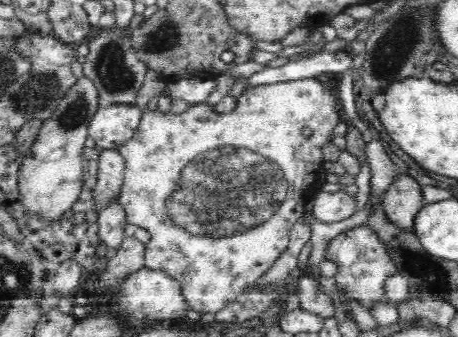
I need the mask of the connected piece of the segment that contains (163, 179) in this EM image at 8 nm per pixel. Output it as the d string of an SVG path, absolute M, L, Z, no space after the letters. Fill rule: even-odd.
M317 78L282 80L279 83L246 88L236 99L231 113L225 112L223 117L217 117L213 113L213 109L204 101L197 105L190 104L188 109L180 114L144 110L140 117L137 133L117 149L125 160L124 183L119 195L119 204L124 208L127 223L143 227L151 234L144 251L144 267L168 273L182 287L181 293L188 308L199 311L201 314L221 311L228 303L235 301L240 293L245 292L261 276L265 275L288 249L290 231L304 214L304 207L310 203L319 182L319 174L323 172L326 161L322 152L323 147L332 143L333 129L335 129L335 125L342 122L342 112L335 87L330 86L329 82L321 82ZM303 129L309 129L311 135L303 135Z

